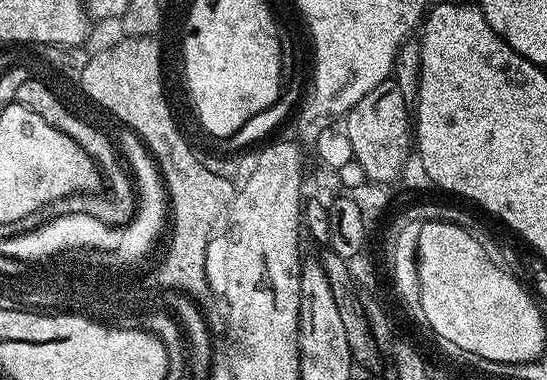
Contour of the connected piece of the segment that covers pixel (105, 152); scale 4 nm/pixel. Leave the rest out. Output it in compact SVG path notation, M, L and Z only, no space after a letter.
M30 84L22 85L22 89L18 90L18 97L21 98L20 105L28 107L28 111L40 115L40 119L44 119L44 123L48 123L52 127L56 127L60 131L64 131L64 135L71 137L74 142L89 155L98 166L98 172L101 180L104 182L104 189L110 192L111 201L104 201L100 205L93 207L92 213L98 217L103 226L124 226L132 220L135 211L135 186L132 184L132 177L124 168L123 162L120 160L119 154L114 154L114 145L99 130L99 126L94 124L89 128L80 121L75 121L70 114L63 112L62 106L58 105L51 93L46 92L42 85Z

